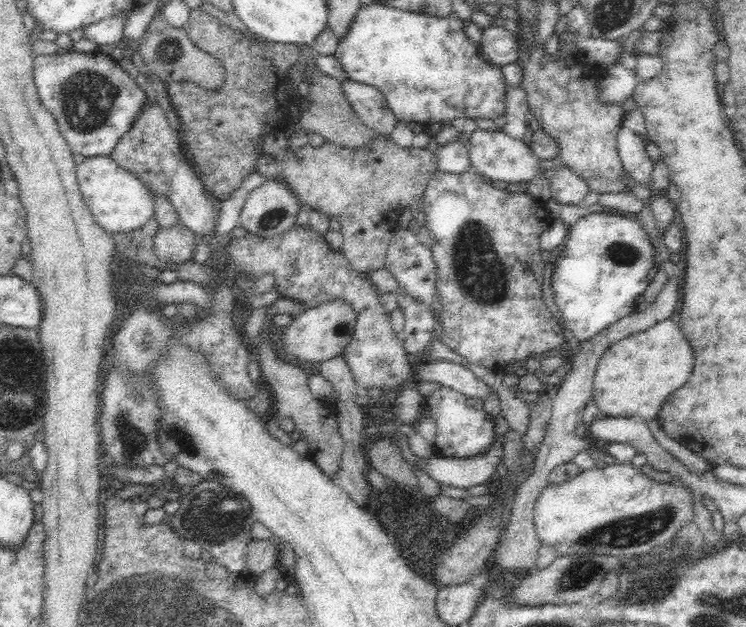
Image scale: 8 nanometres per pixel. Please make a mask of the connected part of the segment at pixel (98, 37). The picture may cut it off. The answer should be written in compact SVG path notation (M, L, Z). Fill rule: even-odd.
M134 8L103 18L84 27L84 38L94 41L99 47L118 43L124 38L124 26L126 26L128 16L132 14L132 9Z

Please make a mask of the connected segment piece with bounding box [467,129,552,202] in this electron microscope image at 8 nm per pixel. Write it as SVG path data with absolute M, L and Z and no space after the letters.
M477 129L468 138L467 148L471 161L471 170L482 175L486 180L504 180L504 182L526 184L525 192L532 198L548 201L552 193L549 191L549 179L542 173L540 158L534 150L522 140L515 140L503 131L487 132Z

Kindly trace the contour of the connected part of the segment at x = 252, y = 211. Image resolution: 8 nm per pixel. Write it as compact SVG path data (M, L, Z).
M265 178L258 188L250 192L240 214L239 226L261 238L270 238L290 231L297 224L299 212L305 208L298 197L280 179Z

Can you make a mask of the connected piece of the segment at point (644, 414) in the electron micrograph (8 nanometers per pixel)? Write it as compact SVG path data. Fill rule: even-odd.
M672 318L661 320L660 322L650 326L650 328L644 329L640 332L635 332L634 334L626 336L626 338L617 340L605 350L601 360L597 362L591 399L594 400L598 406L599 412L604 412L608 417L633 417L644 420L645 422L650 419L656 419L658 412L660 412L660 408L662 408L662 404L664 404L664 400L666 400L674 390L684 386L684 384L688 382L688 378L690 378L690 376L692 376L692 372L694 372L694 362L694 351L690 348L690 342L688 342L688 339L686 339L686 337L684 337L684 333L682 333L682 325L680 325L680 321L672 320Z

